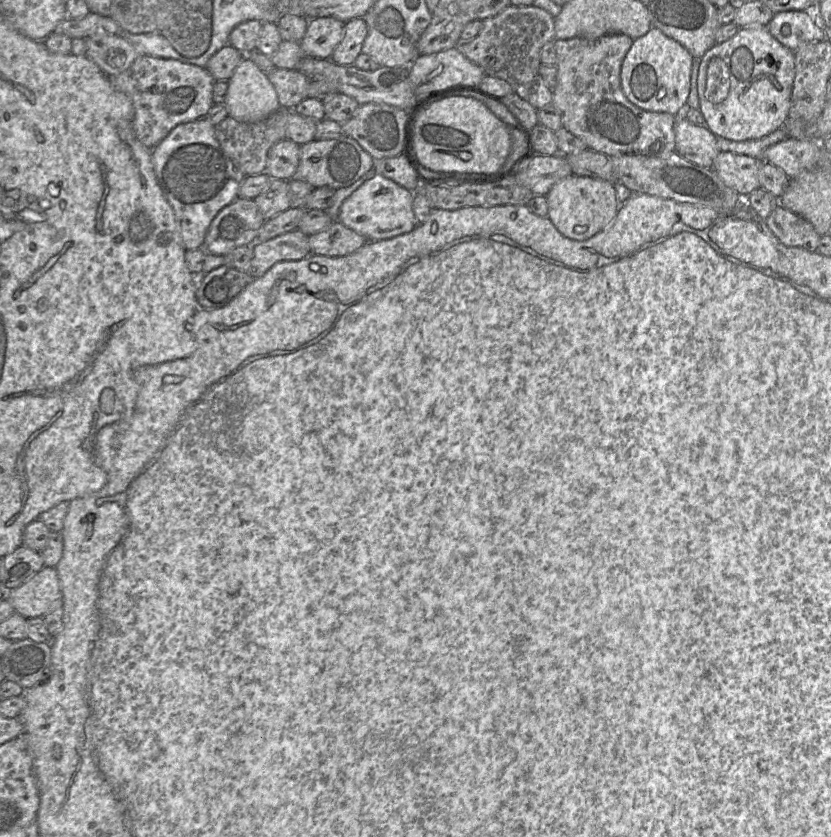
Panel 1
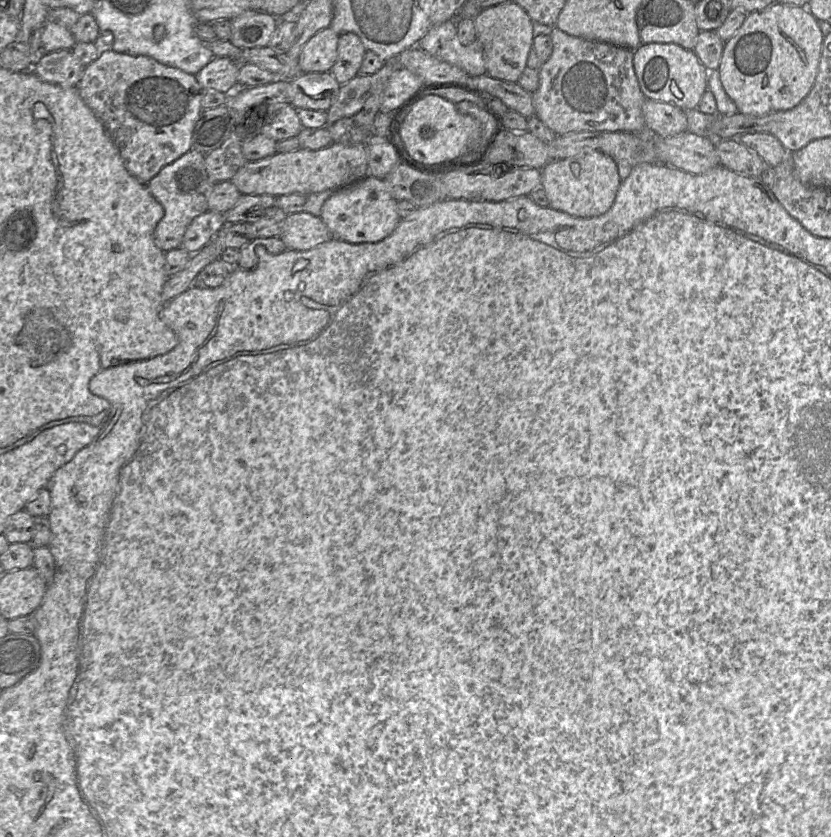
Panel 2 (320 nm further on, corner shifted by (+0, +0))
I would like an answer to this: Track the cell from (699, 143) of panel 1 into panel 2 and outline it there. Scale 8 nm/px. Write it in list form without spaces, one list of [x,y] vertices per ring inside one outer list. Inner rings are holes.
[[[645,99],[642,111],[646,128],[661,137],[675,136],[687,131],[685,110],[671,104]]]

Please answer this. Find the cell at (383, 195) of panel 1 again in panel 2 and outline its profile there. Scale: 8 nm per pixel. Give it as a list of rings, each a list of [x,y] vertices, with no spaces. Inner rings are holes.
[[[366,176],[345,188],[334,190],[324,202],[320,217],[329,228],[332,238],[348,243],[379,242],[389,236],[401,220],[397,202],[384,180]]]

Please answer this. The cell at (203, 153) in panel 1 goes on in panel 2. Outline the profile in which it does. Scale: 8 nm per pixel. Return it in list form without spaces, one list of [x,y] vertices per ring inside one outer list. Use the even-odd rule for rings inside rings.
[[[192,148],[174,162],[164,166],[147,184],[150,193],[164,209],[164,216],[154,230],[155,243],[164,252],[179,247],[192,220],[209,210],[209,197],[216,183],[209,179],[205,156]]]

